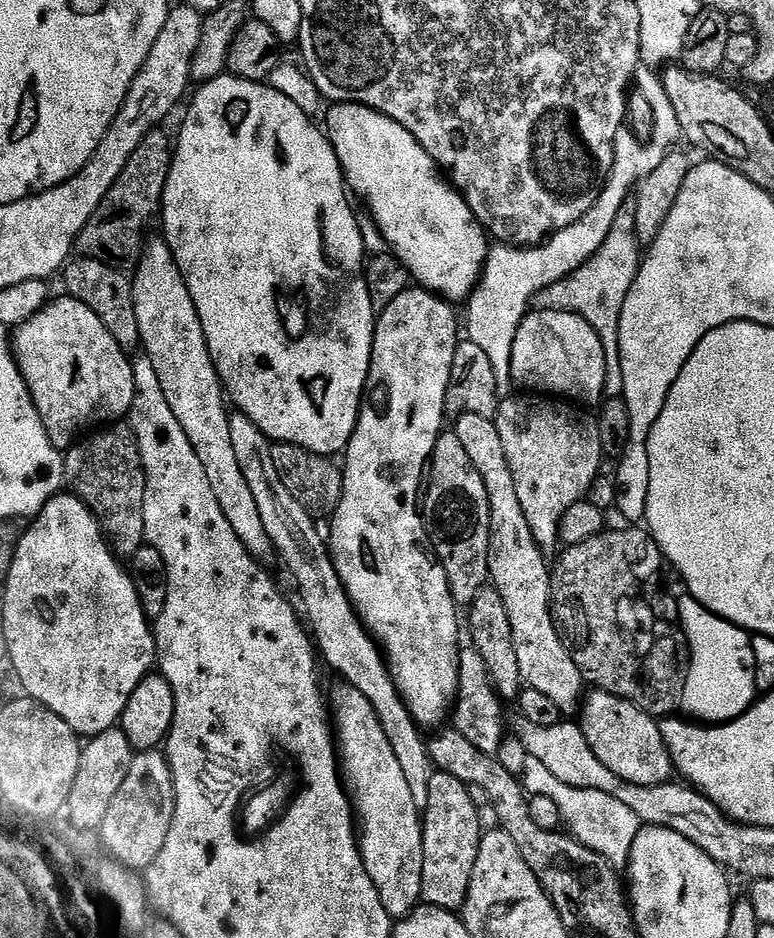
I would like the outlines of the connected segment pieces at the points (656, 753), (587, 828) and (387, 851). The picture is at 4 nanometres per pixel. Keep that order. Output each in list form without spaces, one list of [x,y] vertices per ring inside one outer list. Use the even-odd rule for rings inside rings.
[[[603,690],[587,693],[582,704],[584,737],[599,760],[614,774],[636,785],[669,783],[673,775],[673,757],[664,745],[664,736],[655,719],[619,696]],[[669,752],[669,757],[668,757]]]
[[[528,758],[525,759],[522,787],[529,797],[545,796],[558,811],[564,815],[566,823],[572,827],[576,834],[575,839],[592,851],[598,852],[609,860],[607,862],[613,869],[627,869],[634,838],[642,827],[642,823],[627,806],[616,802],[608,794],[593,788],[575,788],[556,777],[556,773],[545,767],[542,762]]]
[[[345,690],[340,696],[340,705],[336,708],[336,720],[334,716],[334,732],[336,735],[336,745],[338,749],[338,756],[342,765],[342,772],[345,776],[344,780],[347,787],[352,791],[352,800],[354,803],[354,814],[358,825],[358,836],[360,845],[360,856],[363,858],[363,866],[367,872],[367,876],[372,882],[376,891],[380,894],[380,900],[384,903],[384,909],[388,916],[394,920],[401,920],[407,917],[411,912],[417,909],[417,906],[421,903],[420,901],[420,887],[423,882],[423,870],[426,865],[425,855],[425,840],[423,838],[423,823],[422,823],[422,812],[417,806],[416,800],[412,797],[412,788],[408,785],[406,777],[406,770],[401,767],[399,760],[396,757],[396,751],[392,748],[390,742],[387,740],[386,734],[383,732],[383,727],[380,724],[380,720],[371,706],[371,702],[363,696],[362,693],[355,692],[353,690]]]

